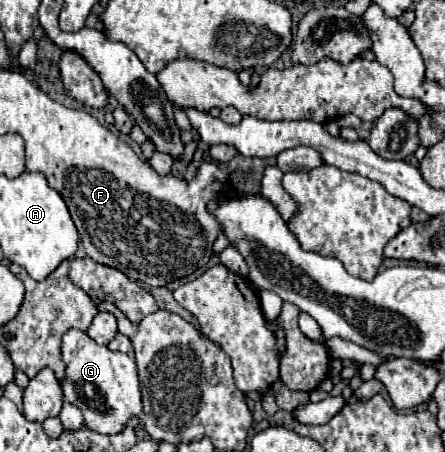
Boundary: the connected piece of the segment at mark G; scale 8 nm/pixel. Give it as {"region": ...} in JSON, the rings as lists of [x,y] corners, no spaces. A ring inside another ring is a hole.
{"region":[[[70,328],[62,334],[62,360],[66,364],[66,374],[60,380],[64,402],[80,408],[86,426],[100,434],[116,434],[126,426],[130,416],[142,412],[140,382],[136,372],[136,362],[132,356],[122,352],[112,352],[106,346],[96,344],[86,332]]]}

